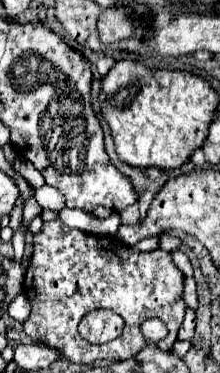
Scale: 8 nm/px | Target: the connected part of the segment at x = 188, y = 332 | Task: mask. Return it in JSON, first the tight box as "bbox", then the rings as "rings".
{"bbox":[178,309,196,341],"rings":[[[188,309],[188,313],[186,313],[186,319],[184,319],[184,323],[182,323],[180,331],[178,331],[178,339],[182,339],[182,341],[186,341],[186,339],[192,339],[192,335],[194,335],[194,319],[196,319],[194,311],[192,311],[192,309]]]}

